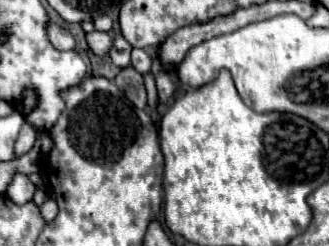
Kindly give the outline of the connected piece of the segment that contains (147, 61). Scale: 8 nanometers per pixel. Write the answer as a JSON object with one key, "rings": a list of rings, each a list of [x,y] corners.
{"rings":[[[136,48],[132,50],[131,65],[137,72],[139,72],[139,74],[147,74],[147,72],[151,72],[151,64],[153,64],[153,58],[151,58],[149,52]]]}

